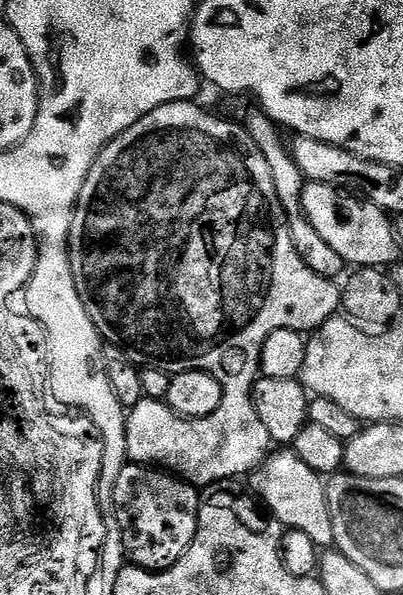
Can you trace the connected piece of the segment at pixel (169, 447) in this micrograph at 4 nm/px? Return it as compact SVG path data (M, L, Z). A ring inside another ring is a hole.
M170 101L149 111L149 115L133 123L133 127L126 129L120 137L115 137L100 151L81 187L79 200L75 202L75 214L71 224L71 270L77 283L77 295L81 295L81 303L85 303L89 319L93 319L99 336L106 344L117 347L137 366L164 371L200 369L212 373L217 383L223 385L221 407L217 407L213 415L171 419L167 425L167 433L159 433L159 425L155 421L148 425L132 424L127 430L128 462L158 467L196 487L215 485L218 481L229 480L230 477L246 478L254 473L273 449L269 431L265 431L265 423L261 423L255 410L255 402L251 399L251 390L260 376L261 347L265 339L273 335L273 331L314 331L324 325L330 317L340 312L341 289L332 278L317 275L317 271L309 271L309 267L301 263L301 255L297 255L297 247L293 247L286 216L275 194L273 175L269 175L269 163L265 163L265 155L261 155L257 143L253 143L246 128L242 124L234 125L223 117L214 117L209 110L202 109L195 101Z

